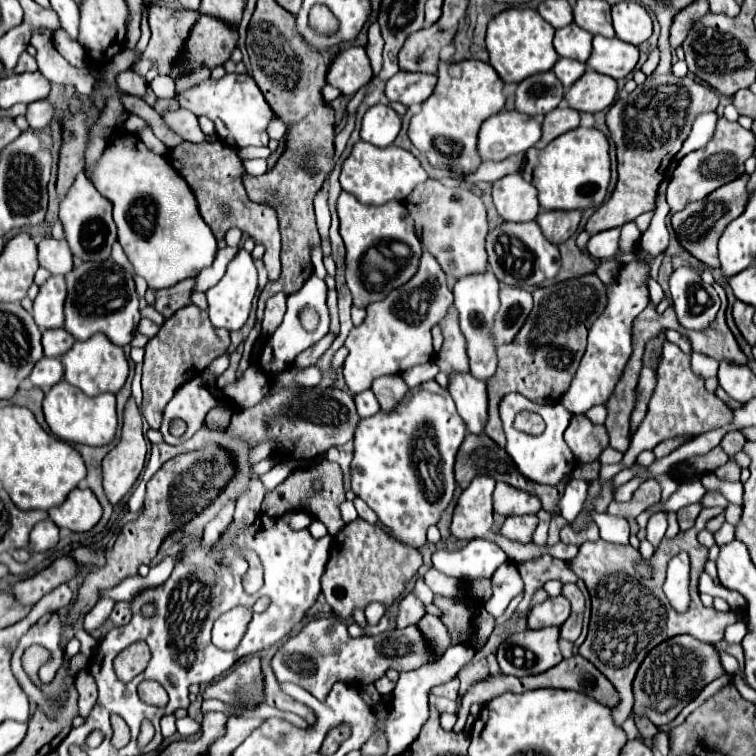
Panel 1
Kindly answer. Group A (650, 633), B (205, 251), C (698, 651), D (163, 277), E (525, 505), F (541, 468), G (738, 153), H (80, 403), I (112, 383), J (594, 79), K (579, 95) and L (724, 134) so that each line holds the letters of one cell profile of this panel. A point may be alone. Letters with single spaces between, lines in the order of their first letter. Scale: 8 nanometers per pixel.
A
B D
C
E
F
G L
H
I
J K

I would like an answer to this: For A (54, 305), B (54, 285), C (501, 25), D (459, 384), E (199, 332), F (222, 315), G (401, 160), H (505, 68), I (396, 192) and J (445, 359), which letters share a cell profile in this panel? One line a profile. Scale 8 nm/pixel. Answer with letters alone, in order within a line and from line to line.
A B
C H
D
E
F
G I
J

